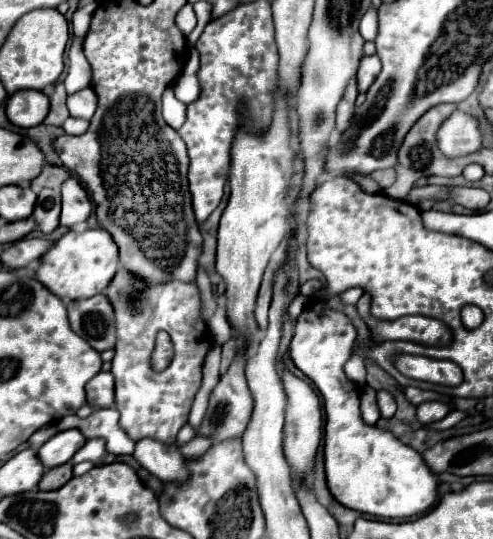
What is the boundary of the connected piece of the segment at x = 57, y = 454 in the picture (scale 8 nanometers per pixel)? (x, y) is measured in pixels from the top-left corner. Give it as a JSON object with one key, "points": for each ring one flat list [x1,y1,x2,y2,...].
{"points":[[67,429,67,431,59,431,57,435,53,435,39,451,39,459,43,461,45,467,59,467,63,463,69,463,71,457,85,445,85,437,79,429]]}

